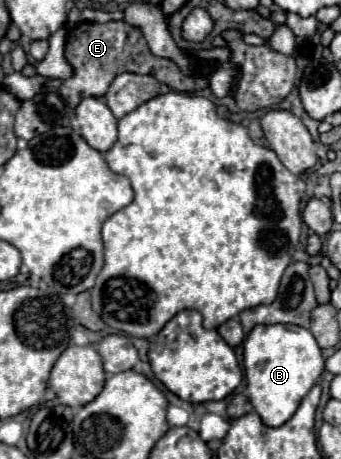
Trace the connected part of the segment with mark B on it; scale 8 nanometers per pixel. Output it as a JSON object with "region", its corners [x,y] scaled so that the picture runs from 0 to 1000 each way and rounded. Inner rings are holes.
{"region":[[[754,708],[718,739],[713,795],[718,795],[730,869],[742,878],[748,900],[760,900],[760,908],[771,913],[771,922],[783,930],[824,930],[836,917],[848,917],[859,908],[883,869],[906,856],[906,847],[941,821],[941,813],[953,804],[953,782],[935,769],[935,752],[906,717],[868,708]]]}

